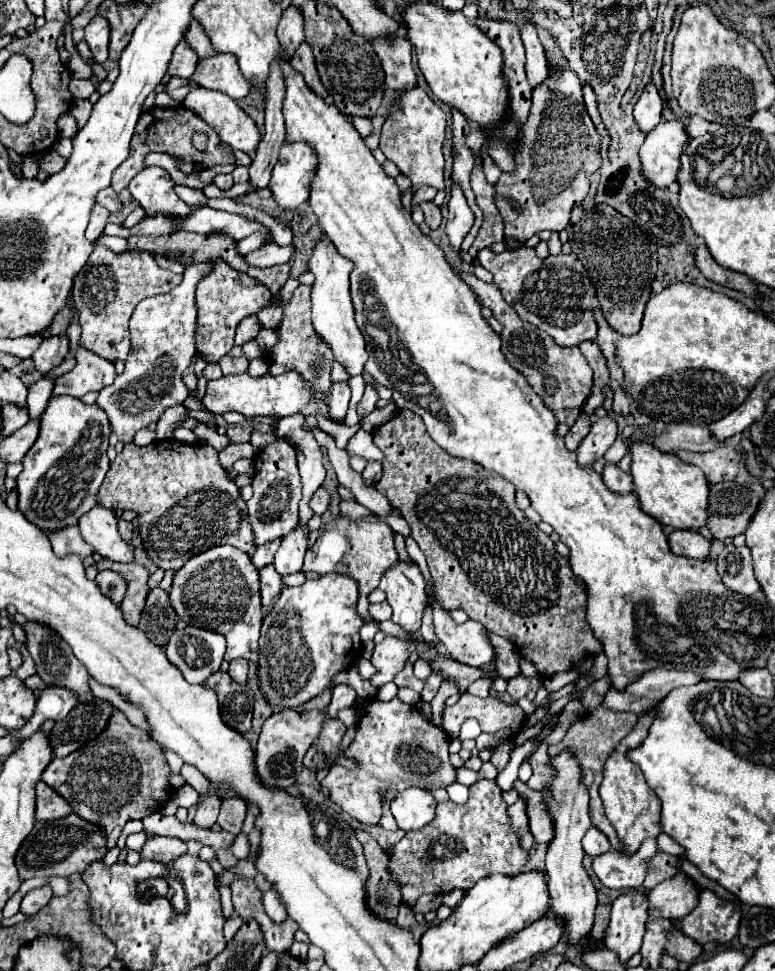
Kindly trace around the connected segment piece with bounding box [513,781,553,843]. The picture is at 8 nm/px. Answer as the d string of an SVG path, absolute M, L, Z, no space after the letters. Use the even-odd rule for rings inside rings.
M515 781L513 789L519 793L519 797L525 797L527 805L527 817L529 817L529 829L535 837L535 843L549 843L553 837L553 823L551 817L545 813L543 797L539 791L533 791L527 783Z

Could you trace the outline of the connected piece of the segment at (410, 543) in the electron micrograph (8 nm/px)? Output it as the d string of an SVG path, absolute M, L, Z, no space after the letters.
M405 537L405 547L407 547L409 557L421 567L421 573L423 573L425 581L429 583L429 569L427 569L427 563L425 563L425 555L419 551L419 545L413 541L413 537Z

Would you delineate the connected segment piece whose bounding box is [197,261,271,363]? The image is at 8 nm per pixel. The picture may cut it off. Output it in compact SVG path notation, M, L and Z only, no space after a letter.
M219 261L217 271L201 279L201 283L197 285L197 357L213 363L227 355L231 351L229 343L233 343L237 323L243 317L257 313L263 305L269 303L269 299L271 291L261 281Z

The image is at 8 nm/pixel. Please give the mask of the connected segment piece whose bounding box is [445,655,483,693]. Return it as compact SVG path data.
M449 655L445 657L445 679L457 683L459 693L467 693L469 683L473 683L475 679L479 679L481 675L483 675L483 669L469 667L469 665L461 665L459 661L451 659Z

